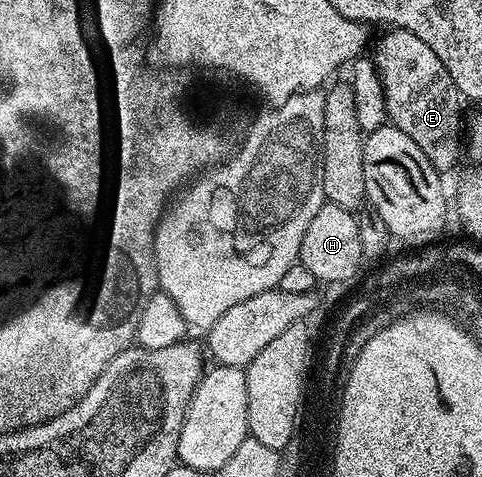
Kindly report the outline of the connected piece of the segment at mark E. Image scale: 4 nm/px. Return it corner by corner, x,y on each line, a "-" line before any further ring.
389,27
388,32
376,44
376,53
370,56
380,75
384,91
384,105
391,127
402,130
430,158
437,172
447,174
462,156
462,114
460,118
460,91
454,86
454,78
442,66
438,54
410,30

